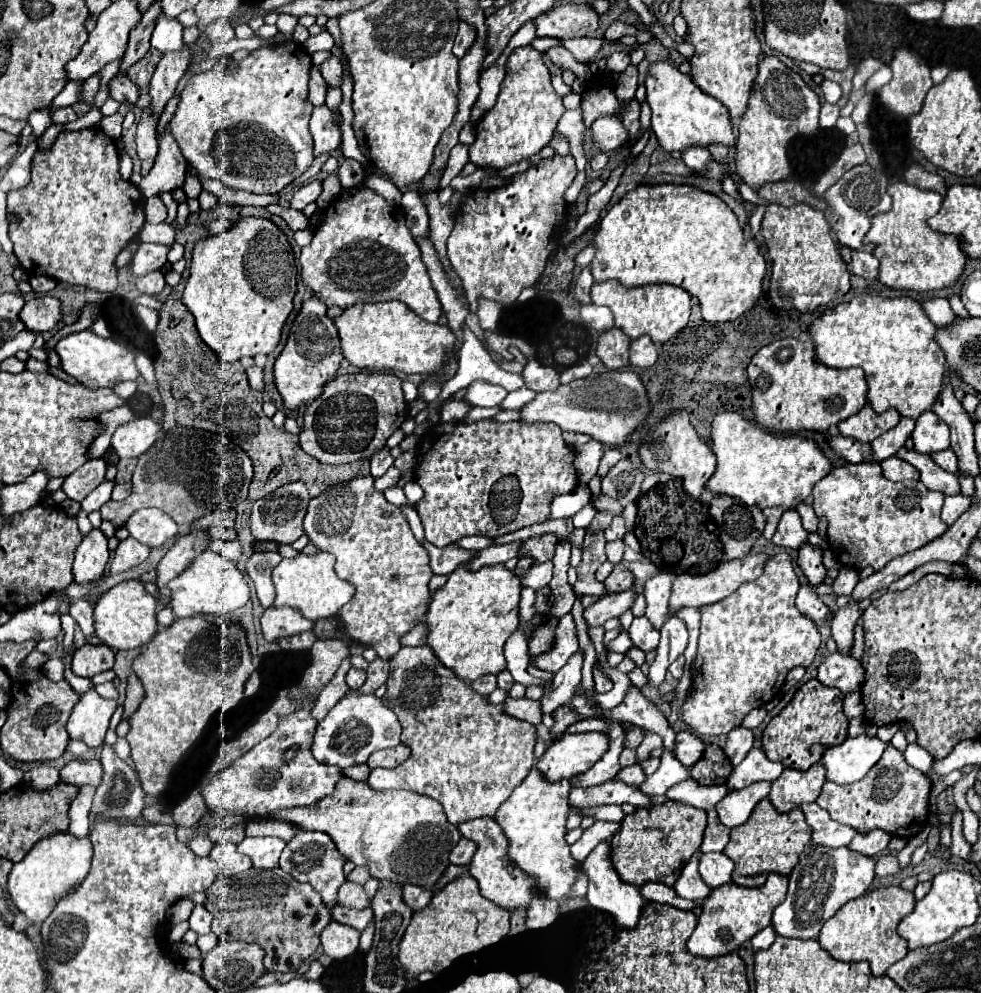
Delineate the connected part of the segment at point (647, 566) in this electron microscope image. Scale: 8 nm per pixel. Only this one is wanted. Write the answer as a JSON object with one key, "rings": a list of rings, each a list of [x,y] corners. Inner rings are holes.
{"rings":[[[645,556],[640,559],[640,562],[622,560],[622,564],[628,564],[628,568],[632,568],[632,574],[636,576],[638,584],[644,584],[644,580],[648,580],[648,576],[652,576],[652,572],[656,572],[656,565]]]}

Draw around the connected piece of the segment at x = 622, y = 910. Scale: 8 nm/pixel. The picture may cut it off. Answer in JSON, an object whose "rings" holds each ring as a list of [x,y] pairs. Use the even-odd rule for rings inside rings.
{"rings":[[[608,840],[606,844],[600,844],[598,848],[594,848],[590,852],[590,856],[584,860],[582,868],[588,872],[588,878],[590,878],[590,884],[588,884],[588,894],[586,894],[586,900],[592,908],[600,910],[600,912],[606,912],[610,914],[616,924],[620,924],[624,930],[632,930],[636,928],[638,920],[640,920],[640,914],[642,914],[642,908],[646,906],[646,898],[640,894],[640,888],[638,886],[632,886],[632,884],[624,884],[618,876],[616,876],[616,870],[612,868],[612,862],[608,860]]]}

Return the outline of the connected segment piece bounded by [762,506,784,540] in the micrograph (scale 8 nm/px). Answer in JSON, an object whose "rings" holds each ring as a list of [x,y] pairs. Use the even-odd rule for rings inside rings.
{"rings":[[[776,506],[764,510],[764,516],[766,516],[768,524],[766,524],[766,528],[764,528],[762,534],[764,534],[766,540],[772,540],[772,536],[774,536],[774,532],[776,532],[776,528],[778,528],[778,522],[780,522],[782,514],[784,514],[784,510],[782,510],[782,508],[776,508]]]}

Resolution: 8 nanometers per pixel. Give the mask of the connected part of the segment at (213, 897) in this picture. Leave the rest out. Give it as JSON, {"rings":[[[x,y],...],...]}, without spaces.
{"rings":[[[250,868],[240,876],[222,876],[206,892],[204,908],[212,912],[212,932],[224,940],[254,942],[264,950],[268,972],[294,972],[320,946],[320,932],[332,920],[328,908],[310,884],[288,876],[282,868]]]}

